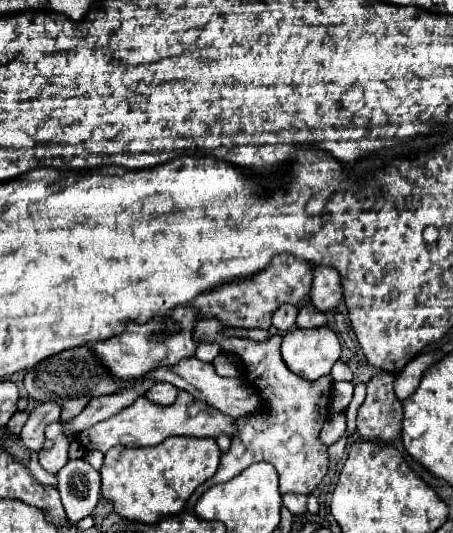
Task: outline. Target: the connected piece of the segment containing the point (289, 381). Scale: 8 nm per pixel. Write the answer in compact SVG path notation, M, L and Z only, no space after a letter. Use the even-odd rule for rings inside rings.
M204 319L196 323L194 335L200 339L200 343L216 341L222 345L224 353L236 355L244 367L246 367L246 379L258 387L258 391L264 395L264 401L272 415L258 415L258 417L242 417L238 419L238 433L232 437L232 447L228 453L222 455L218 471L212 479L202 483L190 497L188 507L194 507L196 501L204 491L210 487L230 481L240 471L244 471L248 465L266 461L272 463L278 481L280 481L280 493L304 493L310 495L320 481L328 473L328 447L320 441L320 429L324 421L328 419L328 403L332 393L332 377L320 377L318 381L306 381L298 375L294 375L280 357L280 343L282 337L274 335L272 339L264 343L256 343L250 339L238 339L238 337L224 337L224 325L216 319Z

